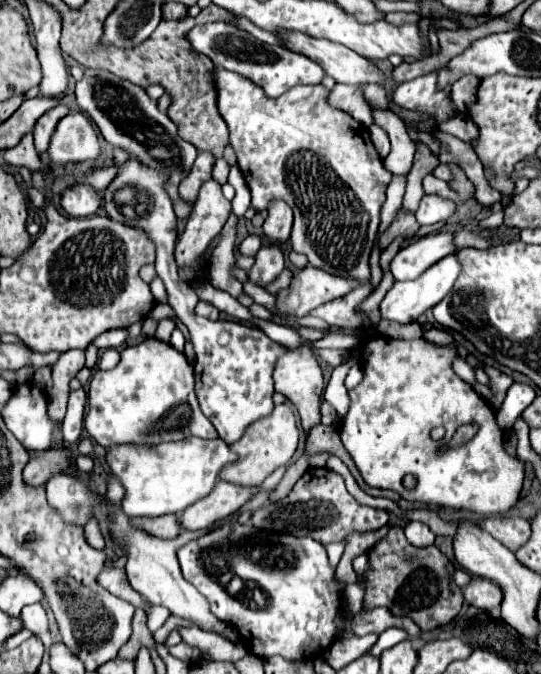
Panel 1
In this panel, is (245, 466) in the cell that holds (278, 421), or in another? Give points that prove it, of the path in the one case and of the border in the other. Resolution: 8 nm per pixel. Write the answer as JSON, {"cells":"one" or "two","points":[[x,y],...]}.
{"cells":"one","points":[[263,446]]}

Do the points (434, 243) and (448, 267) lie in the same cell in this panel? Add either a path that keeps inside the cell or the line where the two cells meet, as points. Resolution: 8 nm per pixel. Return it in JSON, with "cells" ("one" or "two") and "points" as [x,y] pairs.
{"cells":"two","points":[[396,281],[417,279],[425,270],[431,268],[433,264],[456,253]]}

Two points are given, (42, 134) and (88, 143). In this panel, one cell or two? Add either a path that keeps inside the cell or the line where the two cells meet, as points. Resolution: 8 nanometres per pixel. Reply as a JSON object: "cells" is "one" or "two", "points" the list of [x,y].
{"cells":"two","points":[[46,153],[51,136],[59,120],[70,113],[71,109]]}

